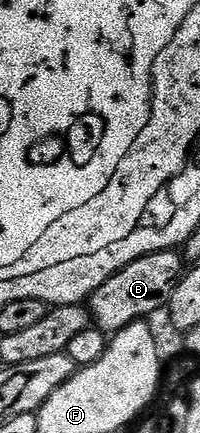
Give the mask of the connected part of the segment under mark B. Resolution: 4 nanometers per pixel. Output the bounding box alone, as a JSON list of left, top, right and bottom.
[87,249,183,335]

